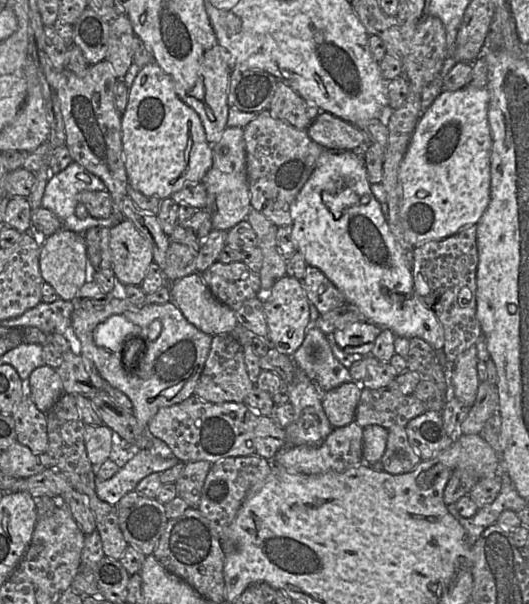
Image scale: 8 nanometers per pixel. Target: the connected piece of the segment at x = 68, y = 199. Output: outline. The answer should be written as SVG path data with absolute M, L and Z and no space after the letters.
M72 161L63 171L50 176L42 198L42 207L55 214L63 228L80 234L92 227L111 228L120 223L115 222L112 214L105 219L91 216L79 219L75 209L78 204L77 195L82 191L107 191L107 187L100 178L95 178L78 162Z

